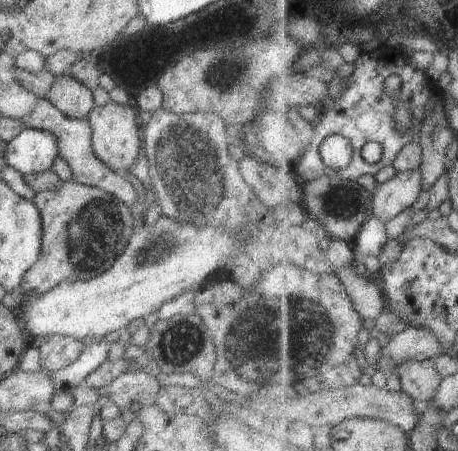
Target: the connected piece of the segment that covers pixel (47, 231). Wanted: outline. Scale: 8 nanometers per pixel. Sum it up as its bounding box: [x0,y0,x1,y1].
[19,179,133,297]

